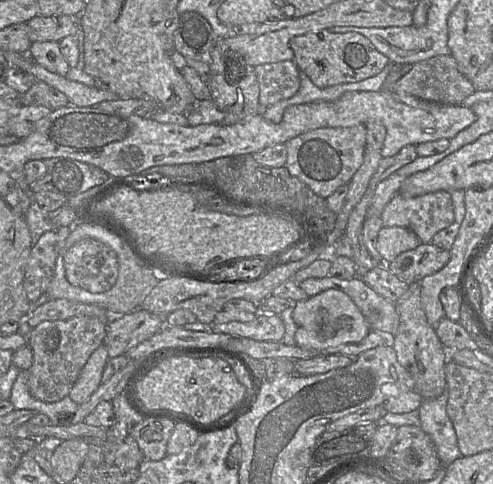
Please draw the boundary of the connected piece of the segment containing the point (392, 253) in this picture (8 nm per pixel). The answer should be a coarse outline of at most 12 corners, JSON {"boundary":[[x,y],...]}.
{"boundary":[[382,227],[377,249],[389,264],[401,253],[421,244],[404,227]]}

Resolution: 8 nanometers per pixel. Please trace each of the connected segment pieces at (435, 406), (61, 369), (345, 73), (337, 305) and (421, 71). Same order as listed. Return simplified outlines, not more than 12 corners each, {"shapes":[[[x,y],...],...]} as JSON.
{"shapes":[[[448,386],[424,399],[420,427],[443,467],[463,457],[447,414]],[[43,321],[29,335],[29,390],[68,396],[108,322]],[[312,31],[289,46],[319,88],[365,80],[390,63],[365,36]],[[327,289],[297,301],[295,342],[325,350],[370,332],[351,297]],[[450,54],[407,66],[392,90],[461,104],[475,91]]]}

